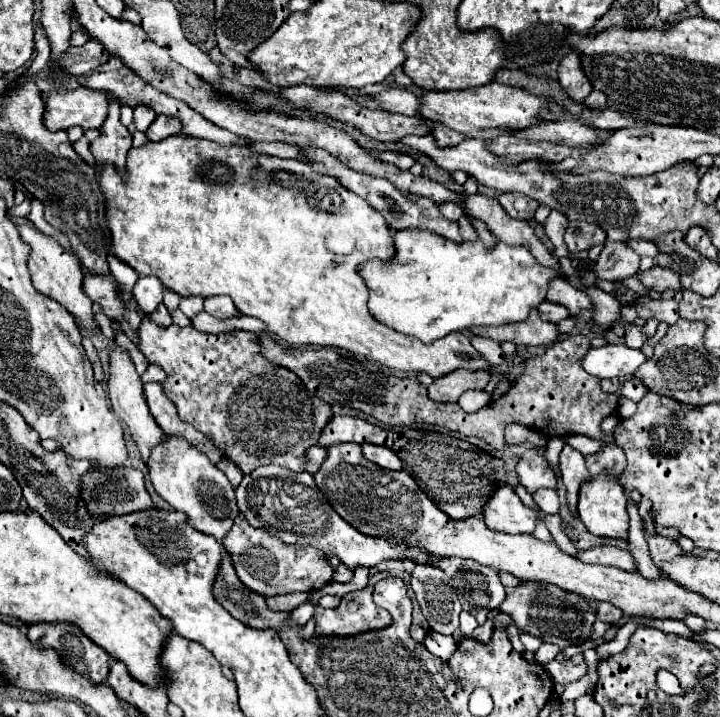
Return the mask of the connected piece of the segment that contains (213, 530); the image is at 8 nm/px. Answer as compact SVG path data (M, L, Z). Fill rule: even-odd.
M166 435L166 439L150 451L148 471L154 491L176 511L186 513L194 529L210 533L212 537L216 537L216 541L224 539L224 535L232 527L234 517L238 515L236 495L226 475L214 463L210 463L202 451L186 443L186 439Z

